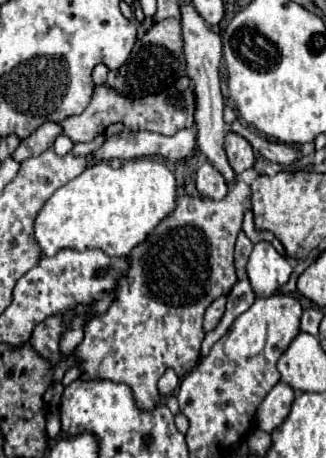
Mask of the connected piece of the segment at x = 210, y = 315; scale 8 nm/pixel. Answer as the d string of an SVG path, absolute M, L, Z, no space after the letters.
M220 297L216 299L204 313L204 333L216 329L216 325L220 323L222 319L222 313L224 313L224 305L226 305L226 297Z

